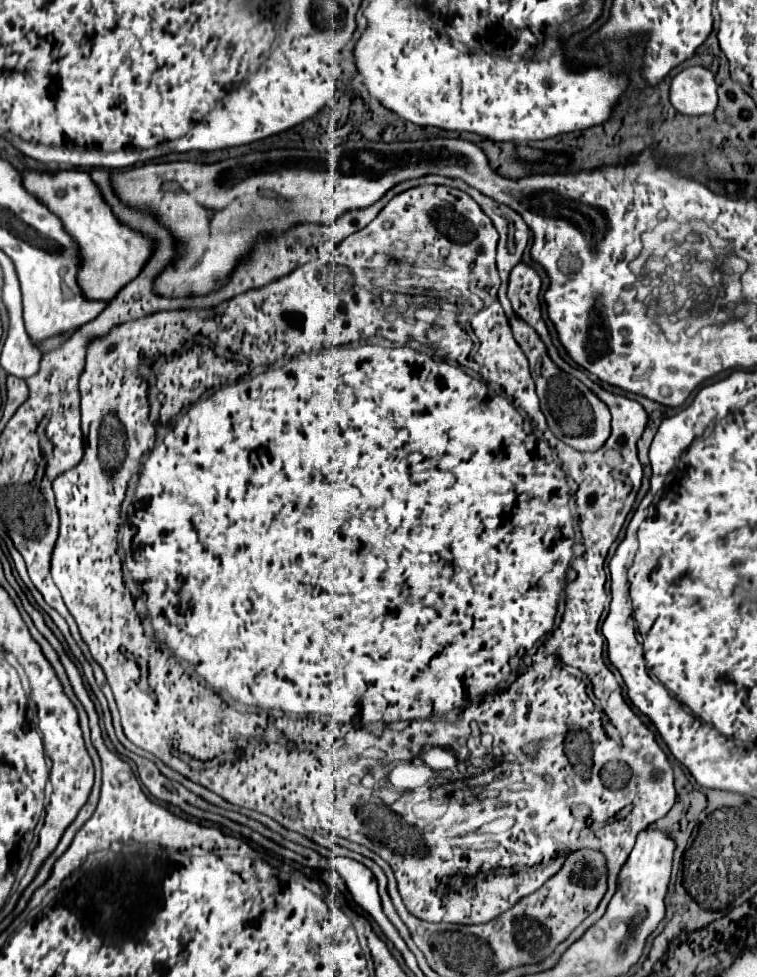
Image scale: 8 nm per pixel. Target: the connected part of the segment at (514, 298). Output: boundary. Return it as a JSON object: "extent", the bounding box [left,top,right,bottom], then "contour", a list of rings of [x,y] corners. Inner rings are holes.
{"extent":[509,262,555,354],"contour":[[[525,262],[517,264],[513,268],[511,278],[509,278],[509,300],[513,304],[513,310],[519,312],[519,316],[527,322],[533,324],[533,328],[539,332],[539,336],[545,340],[545,346],[555,354],[551,334],[547,330],[545,320],[541,318],[541,304],[539,304],[539,292],[541,292],[541,278],[537,270]]]}

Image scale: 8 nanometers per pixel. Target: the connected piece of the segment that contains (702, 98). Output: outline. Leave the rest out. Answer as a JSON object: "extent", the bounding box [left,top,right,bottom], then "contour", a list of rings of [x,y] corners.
{"extent":[671,66,717,116],"contour":[[[691,66],[671,80],[671,104],[687,116],[713,114],[717,108],[717,84],[711,70]]]}

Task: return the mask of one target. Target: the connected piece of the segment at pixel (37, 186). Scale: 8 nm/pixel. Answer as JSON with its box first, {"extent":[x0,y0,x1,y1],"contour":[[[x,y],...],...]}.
{"extent":[23,170,155,300],"contour":[[[69,170],[69,172],[57,172],[57,174],[43,174],[43,172],[23,172],[25,186],[29,192],[43,200],[43,204],[55,212],[65,228],[77,236],[77,242],[81,244],[81,286],[83,292],[89,298],[99,300],[111,300],[115,292],[129,284],[145,266],[145,260],[151,258],[155,240],[129,224],[121,222],[111,206],[105,202],[99,186],[91,180],[89,172],[83,170]]]}

